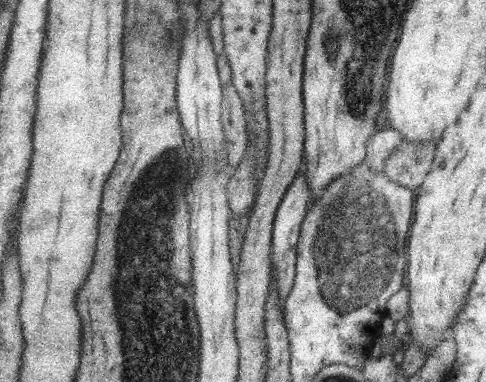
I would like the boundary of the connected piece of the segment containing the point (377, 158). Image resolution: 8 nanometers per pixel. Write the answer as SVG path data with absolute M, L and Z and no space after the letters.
M396 129L377 130L372 136L368 136L367 156L363 164L376 172L383 173L382 168L384 168L385 160L393 154L400 142L403 142L402 135Z

